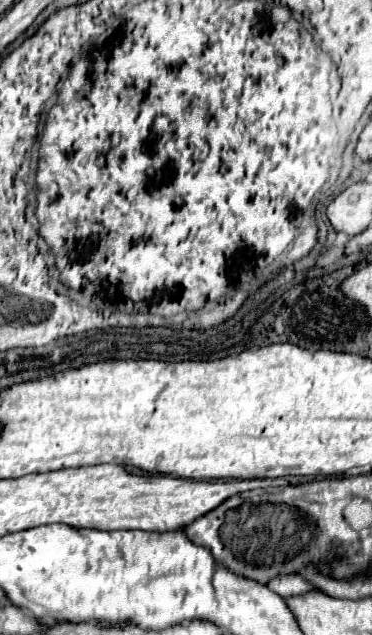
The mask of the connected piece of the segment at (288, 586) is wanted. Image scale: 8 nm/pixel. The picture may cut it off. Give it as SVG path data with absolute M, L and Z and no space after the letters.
M299 575L275 577L273 581L269 581L267 587L269 587L271 591L275 591L277 595L281 595L283 599L295 597L295 595L303 595L303 593L309 593L309 591L319 591L317 587L313 587L313 583L307 583L307 581L301 579Z

